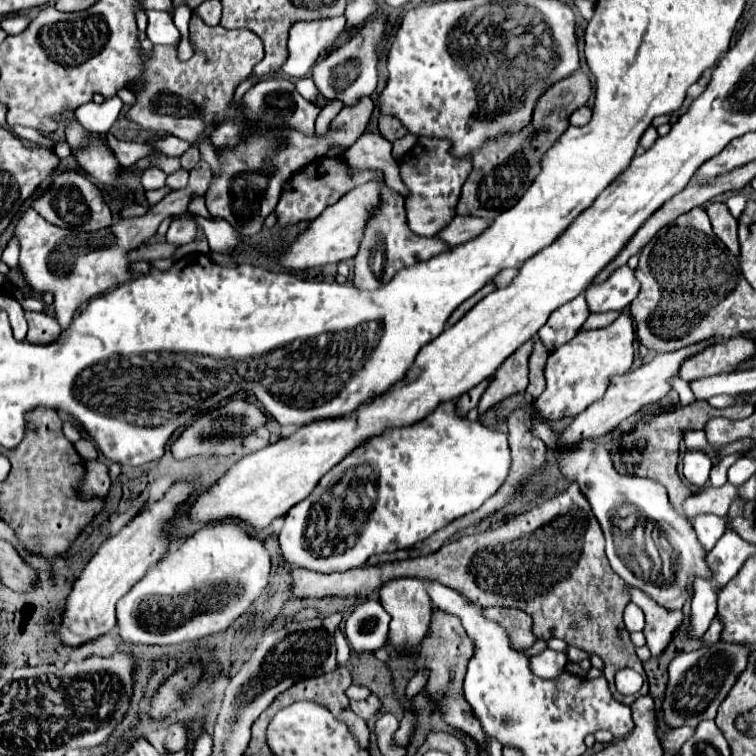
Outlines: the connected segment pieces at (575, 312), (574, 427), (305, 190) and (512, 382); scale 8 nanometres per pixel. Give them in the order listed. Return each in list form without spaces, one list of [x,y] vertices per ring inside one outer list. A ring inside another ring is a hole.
[[[583,294],[567,304],[563,304],[559,310],[555,310],[555,314],[551,314],[551,318],[547,320],[547,326],[543,326],[543,330],[539,330],[539,338],[543,342],[543,346],[553,352],[559,346],[563,346],[565,342],[569,342],[585,324],[585,320],[589,318],[589,310],[587,310],[587,302],[583,298]]]
[[[709,338],[709,340],[703,340],[703,342],[697,342],[693,346],[687,346],[687,348],[681,348],[681,350],[675,350],[675,352],[667,352],[667,354],[655,354],[651,360],[647,360],[643,366],[639,366],[637,370],[633,372],[627,372],[623,376],[615,376],[611,380],[611,386],[607,388],[605,396],[597,402],[593,402],[587,410],[583,410],[575,422],[563,432],[563,442],[573,442],[575,438],[601,438],[605,434],[609,434],[611,430],[615,430],[623,420],[627,420],[629,416],[637,414],[639,410],[647,408],[647,406],[653,406],[657,404],[669,390],[671,390],[671,378],[675,378],[679,374],[679,368],[681,364],[699,354],[701,350],[705,350],[709,344],[715,344],[719,342],[721,338]]]
[[[339,160],[337,164],[337,172],[327,174],[325,178],[317,178],[317,180],[307,180],[307,176],[303,172],[295,172],[291,176],[291,190],[281,194],[281,200],[275,208],[277,216],[279,216],[279,226],[289,226],[289,224],[297,224],[301,220],[315,220],[327,206],[335,204],[335,198],[343,196],[347,190],[367,182],[367,178],[371,178],[371,174],[377,174],[379,170],[371,170],[371,172],[359,172],[355,168],[351,168],[349,164],[345,164],[343,160]]]
[[[533,340],[519,346],[519,350],[515,350],[515,354],[511,354],[511,358],[507,358],[507,362],[503,362],[503,366],[499,366],[495,378],[489,382],[487,390],[483,392],[483,396],[479,400],[479,412],[489,410],[503,398],[507,398],[515,392],[523,392],[527,388],[527,382],[529,382],[527,380],[527,374],[529,374],[527,362],[529,362],[531,352],[533,352]]]

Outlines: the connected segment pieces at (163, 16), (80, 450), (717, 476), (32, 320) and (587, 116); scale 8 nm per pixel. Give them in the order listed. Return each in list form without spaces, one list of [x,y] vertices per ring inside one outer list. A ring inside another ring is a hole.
[[[145,10],[147,14],[147,38],[153,44],[175,46],[181,40],[177,26],[173,24],[173,16],[159,10]]]
[[[81,438],[81,440],[75,444],[75,450],[77,450],[77,454],[79,454],[85,462],[97,458],[97,450],[95,450],[95,446],[93,446],[89,440],[85,440],[85,438]]]
[[[754,449],[738,451],[738,453],[725,456],[721,461],[713,466],[710,471],[709,480],[714,487],[721,487],[727,481],[727,471],[731,465],[733,465],[737,460],[745,456],[748,452]]]
[[[27,310],[25,318],[29,322],[27,340],[31,340],[31,342],[53,342],[55,338],[59,338],[61,326],[53,316],[43,314],[43,312]]]
[[[583,106],[583,108],[579,108],[579,110],[575,110],[573,114],[571,114],[571,124],[573,126],[585,126],[589,120],[591,120],[591,108],[587,108],[587,106]]]

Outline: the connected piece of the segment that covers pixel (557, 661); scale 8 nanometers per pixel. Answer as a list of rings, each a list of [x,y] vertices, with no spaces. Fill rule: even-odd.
[[[549,648],[529,660],[531,672],[539,678],[555,678],[557,674],[565,672],[565,664],[567,664],[567,656]]]

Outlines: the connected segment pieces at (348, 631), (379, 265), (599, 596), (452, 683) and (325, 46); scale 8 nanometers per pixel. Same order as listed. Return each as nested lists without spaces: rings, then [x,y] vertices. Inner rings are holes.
[[[373,598],[359,604],[345,622],[345,636],[357,652],[373,652],[383,648],[387,644],[387,632],[389,616]]]
[[[387,190],[383,194],[383,210],[371,218],[367,224],[365,236],[363,236],[363,246],[359,254],[355,256],[355,266],[353,266],[353,286],[357,290],[375,290],[383,284],[387,284],[401,268],[425,262],[433,256],[439,256],[443,252],[451,250],[443,240],[439,238],[421,238],[411,232],[407,226],[407,216],[405,216],[405,200],[395,192]]]
[[[569,486],[559,496],[541,502],[527,514],[511,518],[503,526],[451,540],[443,544],[441,550],[423,558],[367,564],[331,574],[295,568],[291,576],[293,596],[307,598],[369,598],[373,590],[379,590],[393,578],[435,578],[437,582],[463,592],[481,608],[511,606],[525,610],[533,618],[533,634],[539,640],[561,638],[569,646],[597,654],[605,662],[603,676],[609,682],[613,698],[623,704],[631,704],[635,698],[617,694],[613,684],[615,672],[627,668],[633,658],[633,670],[645,678],[635,646],[631,644],[629,632],[623,624],[623,610],[631,602],[631,596],[623,580],[607,562],[601,526],[591,514],[589,502],[583,498],[583,494],[579,494],[577,486]]]
[[[443,610],[433,612],[431,634],[423,640],[423,644],[419,648],[417,668],[429,668],[427,690],[433,696],[433,700],[443,708],[443,720],[449,726],[467,732],[475,742],[485,744],[485,734],[481,730],[481,724],[473,716],[471,706],[465,702],[465,696],[461,692],[465,668],[467,668],[467,662],[471,656],[473,656],[473,640],[467,636],[465,628],[461,626],[461,620],[449,612],[443,612]]]
[[[343,15],[295,22],[289,30],[289,60],[283,64],[281,72],[289,78],[307,76],[315,60],[335,44],[345,26]]]

